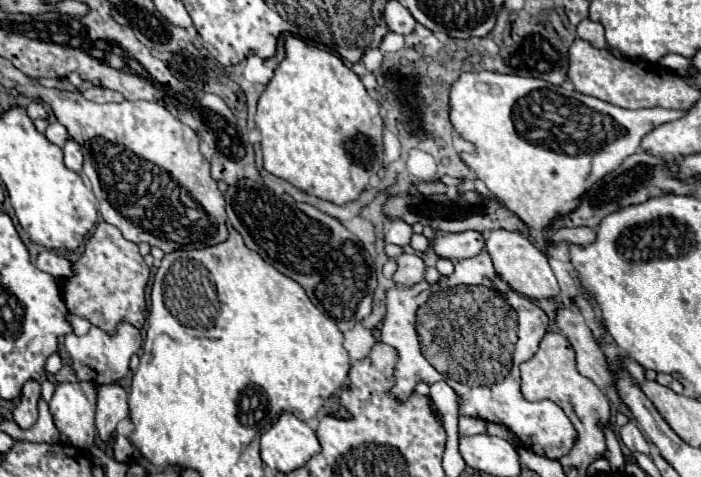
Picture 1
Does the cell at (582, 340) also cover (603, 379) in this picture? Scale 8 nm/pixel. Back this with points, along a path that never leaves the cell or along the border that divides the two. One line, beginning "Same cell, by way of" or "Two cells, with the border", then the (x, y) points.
Same cell, by way of (591, 358)

